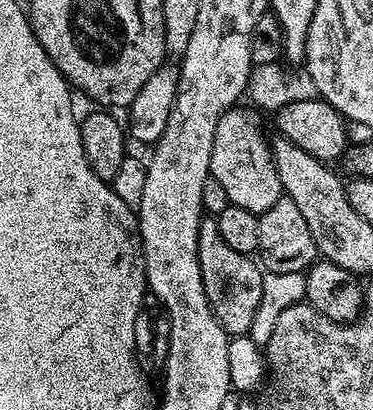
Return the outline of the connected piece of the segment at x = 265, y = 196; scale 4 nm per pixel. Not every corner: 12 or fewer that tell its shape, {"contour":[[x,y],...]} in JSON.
{"contour":[[227,109],[209,175],[260,214],[283,193],[262,117]]}

